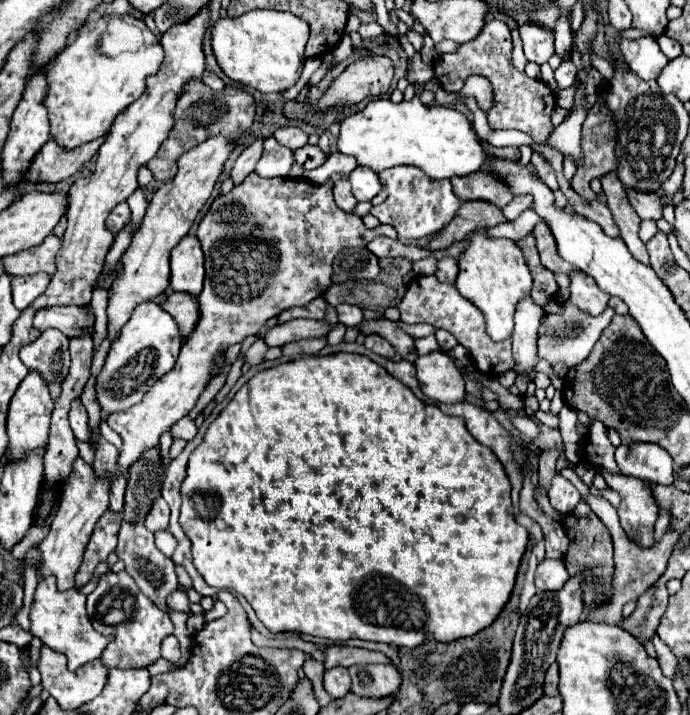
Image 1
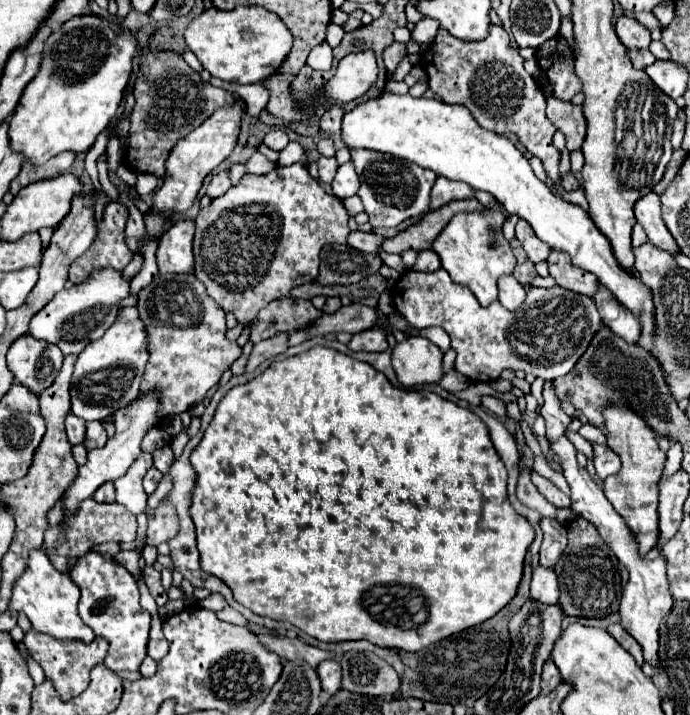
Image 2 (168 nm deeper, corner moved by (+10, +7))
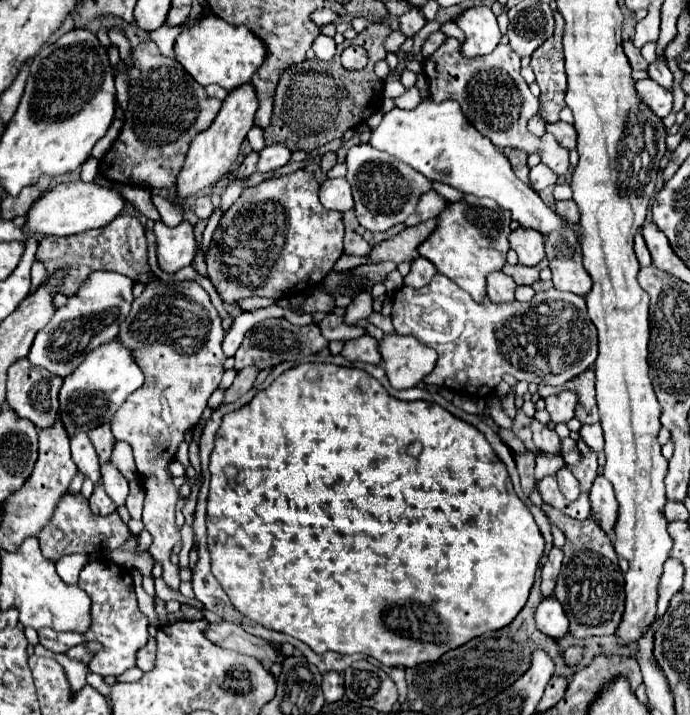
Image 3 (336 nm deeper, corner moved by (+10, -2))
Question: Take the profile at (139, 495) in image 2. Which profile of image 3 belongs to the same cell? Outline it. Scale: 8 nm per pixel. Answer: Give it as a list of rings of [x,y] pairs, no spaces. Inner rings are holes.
[[[111,461],[101,467],[101,475],[103,475],[101,481],[107,495],[115,501],[115,505],[125,505],[125,497],[129,495],[127,479],[117,471],[117,467],[113,467]]]

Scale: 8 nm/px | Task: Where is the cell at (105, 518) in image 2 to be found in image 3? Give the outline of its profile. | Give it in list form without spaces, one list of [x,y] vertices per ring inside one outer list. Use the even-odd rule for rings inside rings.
[[[65,493],[59,503],[57,509],[53,511],[51,521],[39,531],[37,535],[39,543],[41,543],[41,551],[47,559],[57,561],[63,555],[71,555],[71,553],[95,553],[95,551],[113,551],[117,547],[121,547],[127,539],[129,539],[129,527],[119,519],[117,513],[113,515],[95,515],[89,509],[87,499],[81,497],[81,493]]]

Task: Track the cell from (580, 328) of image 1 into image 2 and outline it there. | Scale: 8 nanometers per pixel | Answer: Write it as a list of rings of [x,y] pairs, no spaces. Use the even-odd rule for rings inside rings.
[[[443,268],[437,272],[403,272],[395,282],[391,296],[395,310],[413,328],[441,326],[449,334],[451,348],[457,352],[455,370],[471,382],[497,380],[505,368],[523,370],[543,380],[565,376],[601,328],[601,316],[589,296],[569,292],[561,286],[531,288],[517,312],[505,310],[499,302],[483,308],[473,292],[453,284]]]

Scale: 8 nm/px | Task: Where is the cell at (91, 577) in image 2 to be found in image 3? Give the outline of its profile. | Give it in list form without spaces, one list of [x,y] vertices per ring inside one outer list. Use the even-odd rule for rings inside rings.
[[[93,561],[87,563],[79,575],[77,583],[91,599],[91,625],[89,631],[81,635],[75,632],[57,632],[53,629],[41,629],[39,643],[55,653],[65,653],[69,647],[76,644],[97,641],[101,643],[101,651],[91,659],[89,669],[101,677],[107,675],[121,675],[123,671],[135,667],[135,655],[137,651],[147,643],[147,617],[137,607],[137,597],[133,591],[133,579],[131,571],[115,565],[111,561]]]

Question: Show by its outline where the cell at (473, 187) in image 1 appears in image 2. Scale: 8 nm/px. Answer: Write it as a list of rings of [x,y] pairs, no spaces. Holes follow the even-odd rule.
[[[439,176],[431,190],[431,210],[437,210],[439,206],[445,206],[451,200],[465,200],[465,198],[475,198],[475,190],[469,184]]]

